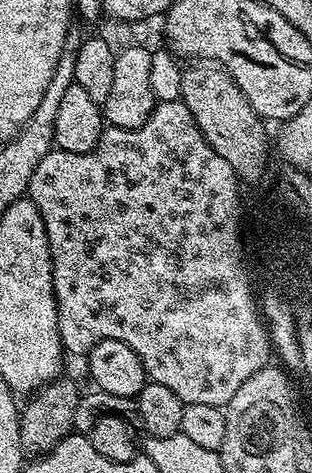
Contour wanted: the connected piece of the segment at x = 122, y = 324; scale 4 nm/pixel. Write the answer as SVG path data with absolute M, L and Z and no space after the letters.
M179 99L173 101L158 100L154 104L149 118L143 127L134 129L102 128L99 143L86 153L63 151L54 147L50 153L39 159L35 175L29 180L28 200L35 203L47 231L47 243L51 251L53 264L53 294L57 300L57 326L61 336L61 347L66 354L88 354L103 339L119 339L139 355L149 381L163 383L170 391L175 391L185 404L207 403L208 405L226 406L231 395L255 375L255 371L270 364L271 346L261 333L253 314L253 305L249 297L249 288L242 273L240 257L237 257L237 197L241 194L239 178L231 163L219 155L207 143L199 131L191 111Z

